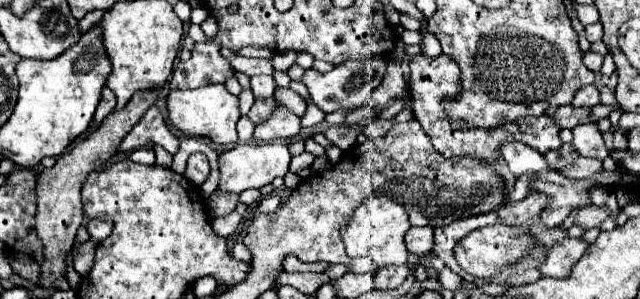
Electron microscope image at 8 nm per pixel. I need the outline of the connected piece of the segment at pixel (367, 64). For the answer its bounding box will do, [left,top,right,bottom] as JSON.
[303,58,387,114]

